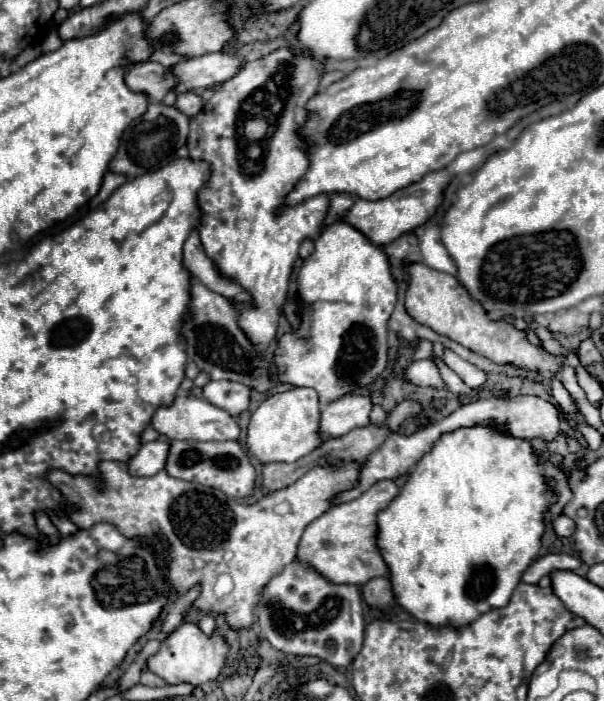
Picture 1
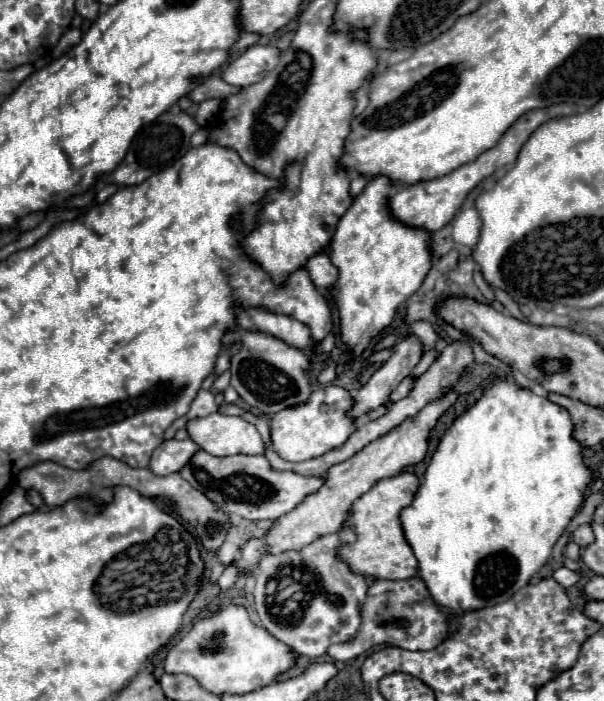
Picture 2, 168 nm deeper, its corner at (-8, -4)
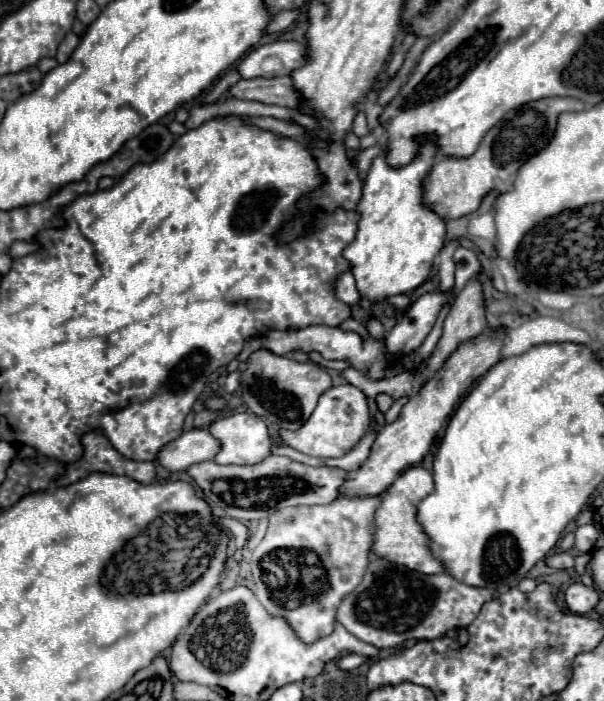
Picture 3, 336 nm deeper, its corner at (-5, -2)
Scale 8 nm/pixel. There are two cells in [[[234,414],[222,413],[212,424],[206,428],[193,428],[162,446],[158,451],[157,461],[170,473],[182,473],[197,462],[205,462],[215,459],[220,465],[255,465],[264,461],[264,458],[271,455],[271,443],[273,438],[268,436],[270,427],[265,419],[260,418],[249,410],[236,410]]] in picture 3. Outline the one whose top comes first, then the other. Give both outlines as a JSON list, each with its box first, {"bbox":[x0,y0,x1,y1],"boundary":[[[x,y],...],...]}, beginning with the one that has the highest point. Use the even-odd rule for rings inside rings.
[{"bbox":[206,410,273,465],"boundary":[[[236,410],[234,414],[222,413],[212,424],[206,428],[220,444],[220,450],[216,453],[215,461],[220,465],[255,465],[264,461],[264,458],[271,455],[271,443],[273,438],[268,436],[270,427],[265,419],[260,418],[249,410]]]},{"bbox":[157,428,220,473],"boundary":[[[193,428],[162,446],[158,451],[157,461],[170,473],[182,473],[197,462],[215,459],[220,444],[207,428]]]}]

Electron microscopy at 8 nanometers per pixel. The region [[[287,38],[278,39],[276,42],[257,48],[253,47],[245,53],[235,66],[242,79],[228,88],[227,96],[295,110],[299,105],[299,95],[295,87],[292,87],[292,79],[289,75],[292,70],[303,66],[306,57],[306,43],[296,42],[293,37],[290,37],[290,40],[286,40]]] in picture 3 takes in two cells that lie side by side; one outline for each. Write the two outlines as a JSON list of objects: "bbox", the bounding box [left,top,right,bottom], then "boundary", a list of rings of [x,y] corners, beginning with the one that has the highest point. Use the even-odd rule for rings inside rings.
[{"bbox":[236,37,306,79],"boundary":[[[284,37],[272,42],[271,44],[264,44],[264,46],[258,46],[251,48],[249,52],[245,53],[241,58],[236,68],[240,73],[242,79],[252,78],[276,78],[281,76],[289,76],[292,70],[303,66],[306,57],[306,43],[296,42],[293,37],[290,40],[286,40],[288,37]]]},{"bbox":[227,76,299,110],"boundary":[[[289,76],[241,79],[228,88],[227,96],[293,110],[299,105],[299,95],[295,87],[292,87],[292,79]]]}]

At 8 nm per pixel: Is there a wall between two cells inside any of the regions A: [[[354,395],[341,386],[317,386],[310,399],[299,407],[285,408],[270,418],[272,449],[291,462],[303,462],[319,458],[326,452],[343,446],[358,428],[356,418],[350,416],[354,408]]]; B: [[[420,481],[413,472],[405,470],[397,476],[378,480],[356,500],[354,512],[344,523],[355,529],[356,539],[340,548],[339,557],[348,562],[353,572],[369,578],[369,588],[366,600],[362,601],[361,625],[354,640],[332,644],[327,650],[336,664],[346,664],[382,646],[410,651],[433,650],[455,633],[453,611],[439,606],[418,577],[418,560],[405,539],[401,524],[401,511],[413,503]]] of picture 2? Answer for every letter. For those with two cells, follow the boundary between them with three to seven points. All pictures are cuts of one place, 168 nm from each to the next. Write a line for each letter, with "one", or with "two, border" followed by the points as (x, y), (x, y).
A: one
B: two, border (417, 577), (411, 576), (399, 579), (377, 577), (369, 580)

